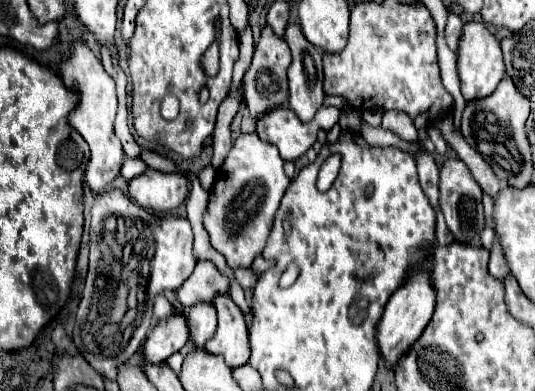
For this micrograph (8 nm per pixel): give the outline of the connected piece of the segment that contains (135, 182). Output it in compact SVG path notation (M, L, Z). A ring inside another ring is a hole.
M147 168L129 182L129 198L153 214L175 210L187 196L189 184L183 174L159 172Z

